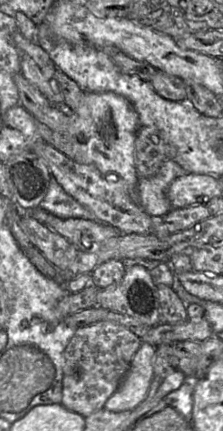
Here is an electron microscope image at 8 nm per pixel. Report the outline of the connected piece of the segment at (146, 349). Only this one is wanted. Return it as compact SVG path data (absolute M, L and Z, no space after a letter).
M142 342L116 391L108 398L104 408L121 412L132 410L146 396L153 376L155 347Z

